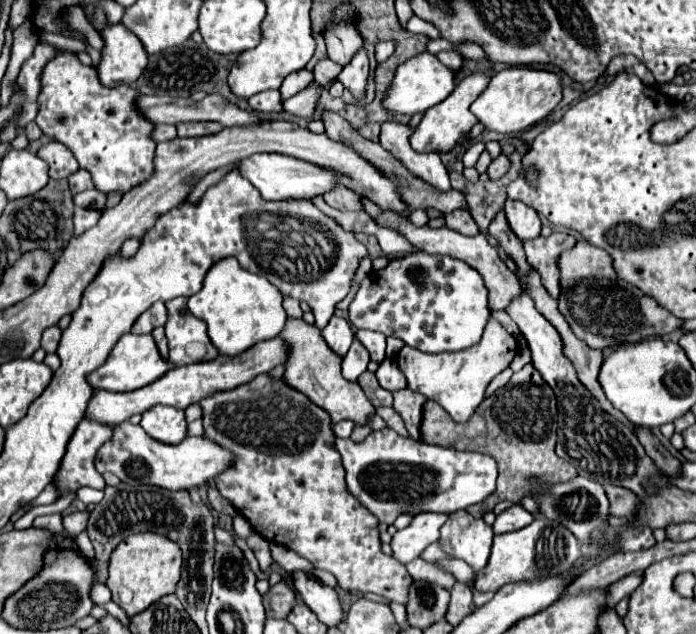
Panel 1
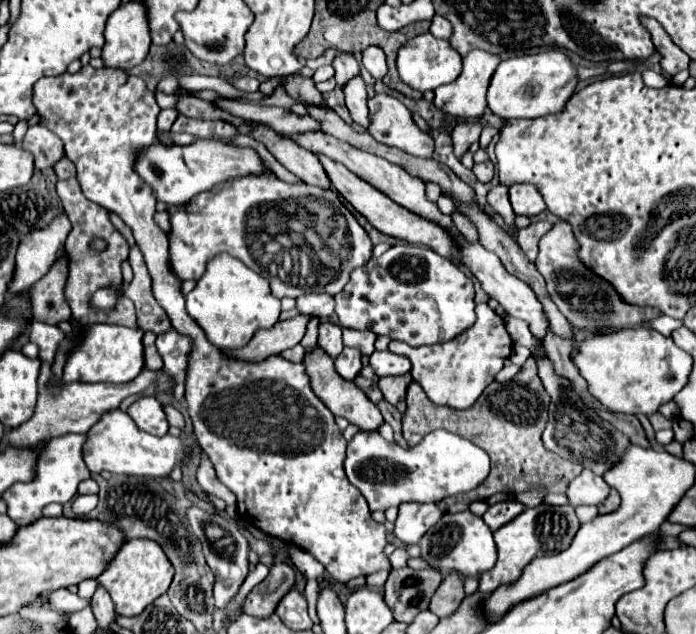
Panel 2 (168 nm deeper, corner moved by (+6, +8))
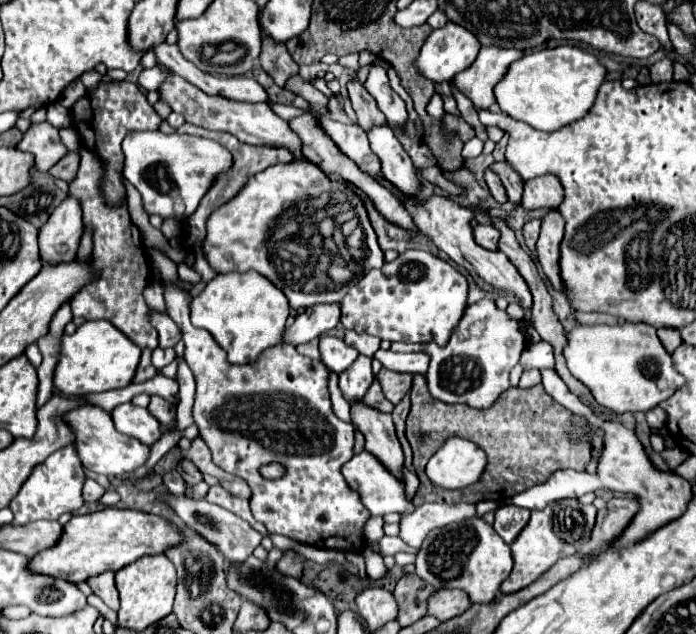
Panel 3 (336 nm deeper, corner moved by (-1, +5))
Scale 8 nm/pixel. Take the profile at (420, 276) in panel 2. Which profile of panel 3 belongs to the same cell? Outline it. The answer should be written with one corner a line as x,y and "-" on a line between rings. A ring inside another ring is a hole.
406,250
394,262
370,270
348,290
340,306
340,322
358,334
372,334
390,342
436,342
444,346
466,312
468,280
432,252

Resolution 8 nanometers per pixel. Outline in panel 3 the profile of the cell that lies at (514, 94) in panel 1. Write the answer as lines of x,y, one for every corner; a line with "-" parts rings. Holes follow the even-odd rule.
564,44
516,60
504,74
502,82
494,88
494,96
504,114
550,132
580,120
590,110
604,76
606,70
600,66
596,56
585,49

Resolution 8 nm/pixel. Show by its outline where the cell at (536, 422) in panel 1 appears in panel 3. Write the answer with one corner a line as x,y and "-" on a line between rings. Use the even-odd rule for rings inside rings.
416,374
412,382
412,390
410,390
410,400
412,400
412,408
406,420
406,438
414,452
416,474
422,480
414,496
416,506
424,502
458,504
460,500
472,502
472,504
480,500
502,502
502,498
510,498
534,484
546,482
554,470
572,468
572,470
584,472
588,462
592,460
590,442
588,440
574,442
568,436
572,412
566,410
562,404
554,402
554,398
546,394
542,384
526,388
526,390
522,388
504,390
494,402
494,406
486,410
476,410
462,404
442,404
434,400
428,392
426,378
422,374
-
452,436
460,436
478,444
486,452
488,464
482,478
474,486
446,492
442,488
432,486
422,470
428,458
434,454
434,450
438,450
440,444
-
496,476
498,476
498,488
496,488

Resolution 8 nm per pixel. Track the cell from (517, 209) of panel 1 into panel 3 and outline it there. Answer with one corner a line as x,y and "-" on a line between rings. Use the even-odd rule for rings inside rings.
540,176
534,180
528,180
524,184
524,194
522,194
522,206
526,210
536,210
536,208
546,208
554,210
562,202
564,190
562,184
556,176

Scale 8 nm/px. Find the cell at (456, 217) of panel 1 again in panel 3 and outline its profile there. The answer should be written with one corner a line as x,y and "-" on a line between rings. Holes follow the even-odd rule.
478,224
474,228
476,242
486,250
498,250
498,230
490,224

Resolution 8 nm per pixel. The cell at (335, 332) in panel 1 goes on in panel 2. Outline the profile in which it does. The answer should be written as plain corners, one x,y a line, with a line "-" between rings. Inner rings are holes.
321,323
319,325
319,347
329,355
337,357
343,351
343,339
341,339
341,327
333,323

